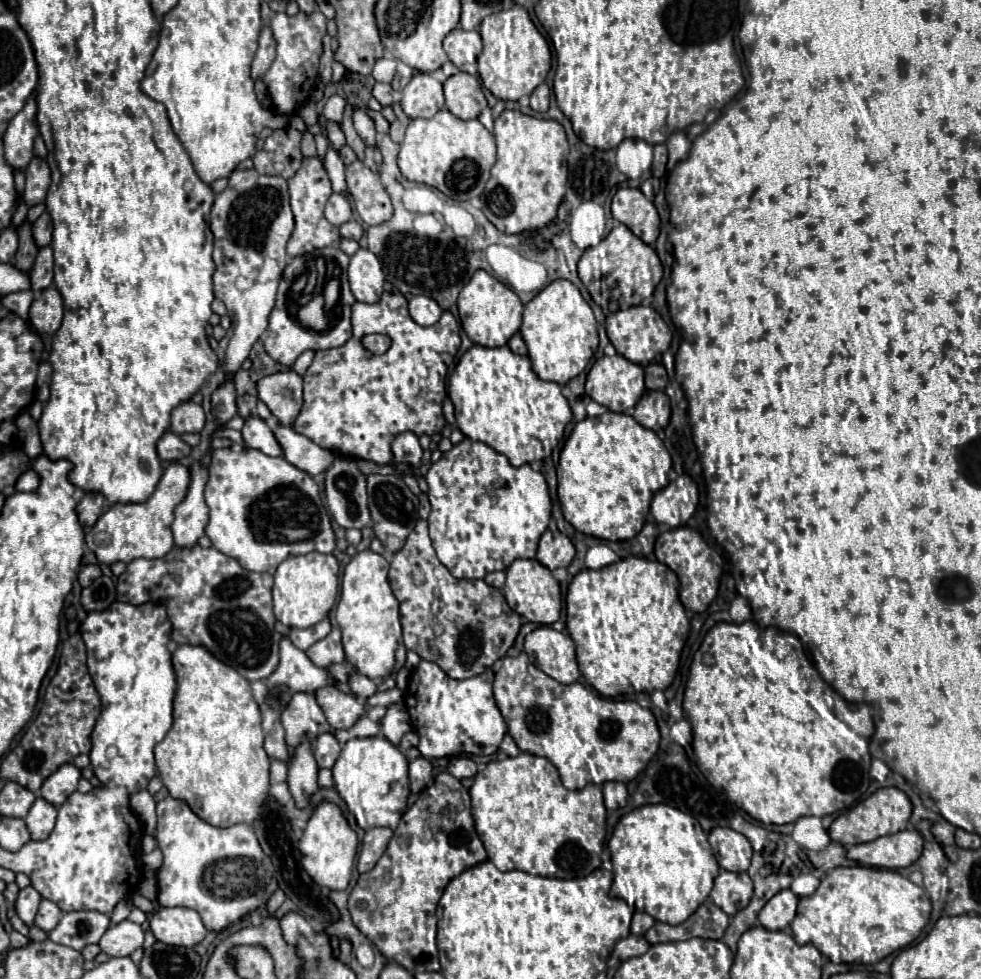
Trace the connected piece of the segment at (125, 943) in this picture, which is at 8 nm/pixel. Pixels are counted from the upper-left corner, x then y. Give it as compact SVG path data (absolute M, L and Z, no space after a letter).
M122 921L118 925L112 925L100 939L100 949L110 957L128 957L132 951L142 947L144 943L144 931L140 925L132 921Z

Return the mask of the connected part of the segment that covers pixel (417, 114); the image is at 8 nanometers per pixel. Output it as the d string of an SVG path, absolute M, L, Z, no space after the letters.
M418 73L402 89L400 99L402 111L410 119L430 119L444 107L442 83L432 79L428 73Z

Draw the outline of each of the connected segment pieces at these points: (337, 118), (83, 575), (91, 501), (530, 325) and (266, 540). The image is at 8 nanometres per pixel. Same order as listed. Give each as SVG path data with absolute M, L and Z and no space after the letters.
M332 95L332 97L326 101L322 115L324 115L328 121L342 123L342 117L344 117L344 107L346 107L346 101L344 101L340 95Z
M84 565L84 567L80 569L80 573L78 573L78 583L80 583L82 587L88 587L98 575L100 575L100 567L98 567L98 565Z
M86 493L84 495L84 499L76 507L82 527L92 527L98 521L100 513L104 511L104 503L106 503L106 499L102 493Z
M566 279L552 281L524 307L524 323L520 333L528 347L534 373L542 381L554 381L558 385L566 385L570 379L578 377L598 349L594 313L582 299L580 291Z
M216 449L210 453L210 479L204 495L206 505L210 507L206 535L212 541L212 547L236 559L248 571L272 575L286 557L306 555L312 551L330 555L336 549L336 535L322 505L318 485L306 471L290 465L286 459L268 457L256 449Z

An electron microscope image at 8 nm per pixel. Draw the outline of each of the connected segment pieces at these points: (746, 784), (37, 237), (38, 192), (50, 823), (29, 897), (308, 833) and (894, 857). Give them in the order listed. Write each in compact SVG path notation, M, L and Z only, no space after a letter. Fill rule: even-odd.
M754 621L714 625L690 667L684 715L694 731L692 747L704 777L716 791L724 791L736 807L766 825L794 823L804 815L840 813L856 805L868 791L872 761L869 741L874 733L872 708L864 703L849 703L836 693L820 677L806 651L802 657L802 641L794 633L776 627L762 629ZM702 653L712 653L714 665L704 665L700 661Z
M44 211L34 223L34 241L38 247L46 247L50 245L50 239L52 239L52 219Z
M34 157L26 169L26 187L24 187L26 205L42 203L48 187L50 187L50 169L44 159Z
M38 797L34 801L34 805L30 807L30 813L26 815L24 821L28 825L32 841L44 841L52 833L52 829L54 829L56 807L50 805L48 801L44 801L42 797Z
M34 887L22 889L20 895L18 895L18 899L16 899L16 913L18 913L18 917L28 927L34 925L34 918L36 917L36 911L38 911L40 901L42 901L42 897L40 897L40 893Z
M322 803L316 807L312 819L308 821L304 829L304 837L300 839L300 853L302 853L302 867L306 873L322 887L328 887L332 891L344 891L350 883L354 857L356 857L356 833L350 829L346 819L342 817L340 809L332 803Z
M898 831L894 835L880 837L870 843L854 845L846 851L846 857L868 867L902 869L910 867L924 849L924 839L918 831Z

